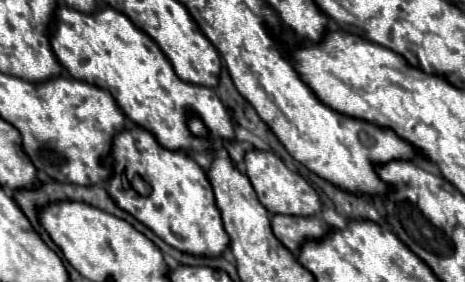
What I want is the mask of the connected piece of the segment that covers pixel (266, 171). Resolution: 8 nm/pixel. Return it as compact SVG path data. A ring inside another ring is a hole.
M248 151L244 157L246 175L260 199L260 203L270 213L282 213L282 215L314 215L320 211L320 197L318 193L296 173L286 167L286 163L272 151Z

